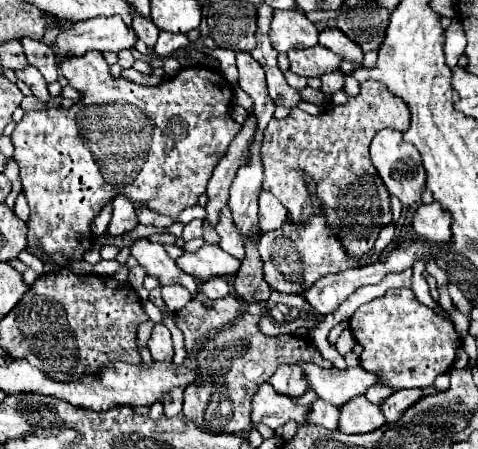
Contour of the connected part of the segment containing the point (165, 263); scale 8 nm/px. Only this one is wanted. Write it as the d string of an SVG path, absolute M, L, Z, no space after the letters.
M136 238L130 242L128 248L130 248L130 254L138 260L138 264L146 268L148 276L158 278L160 284L180 284L188 288L192 296L196 296L198 292L196 280L190 274L184 274L184 270L176 266L176 262L166 254L162 244L150 242L148 238Z

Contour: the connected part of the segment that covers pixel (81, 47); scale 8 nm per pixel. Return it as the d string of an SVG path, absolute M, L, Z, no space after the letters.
M90 18L84 22L76 22L70 28L60 28L52 44L54 56L64 62L68 54L86 54L88 50L100 52L120 52L124 48L132 48L136 42L136 34L124 26L122 18Z

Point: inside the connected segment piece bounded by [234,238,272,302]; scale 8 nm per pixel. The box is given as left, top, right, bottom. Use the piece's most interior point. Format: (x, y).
(249, 284)

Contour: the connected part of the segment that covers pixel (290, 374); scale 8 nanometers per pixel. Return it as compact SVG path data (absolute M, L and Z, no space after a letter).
M280 366L276 374L268 380L278 394L288 394L288 398L298 398L306 392L306 382L300 366Z

